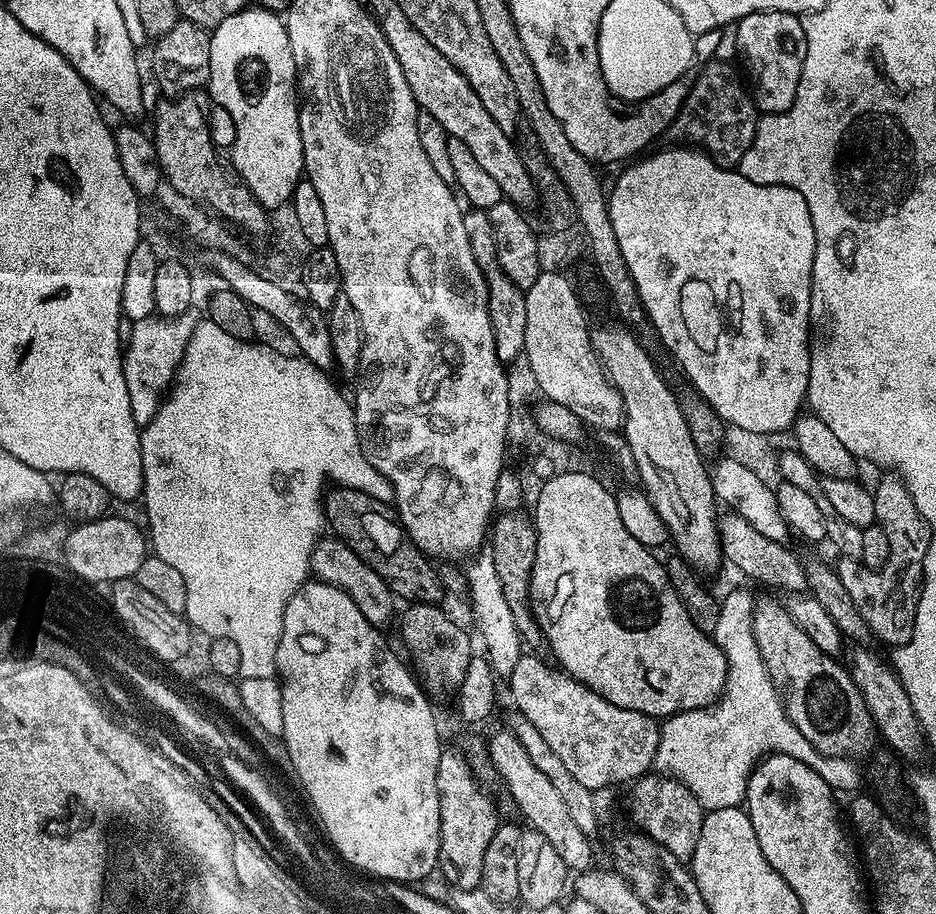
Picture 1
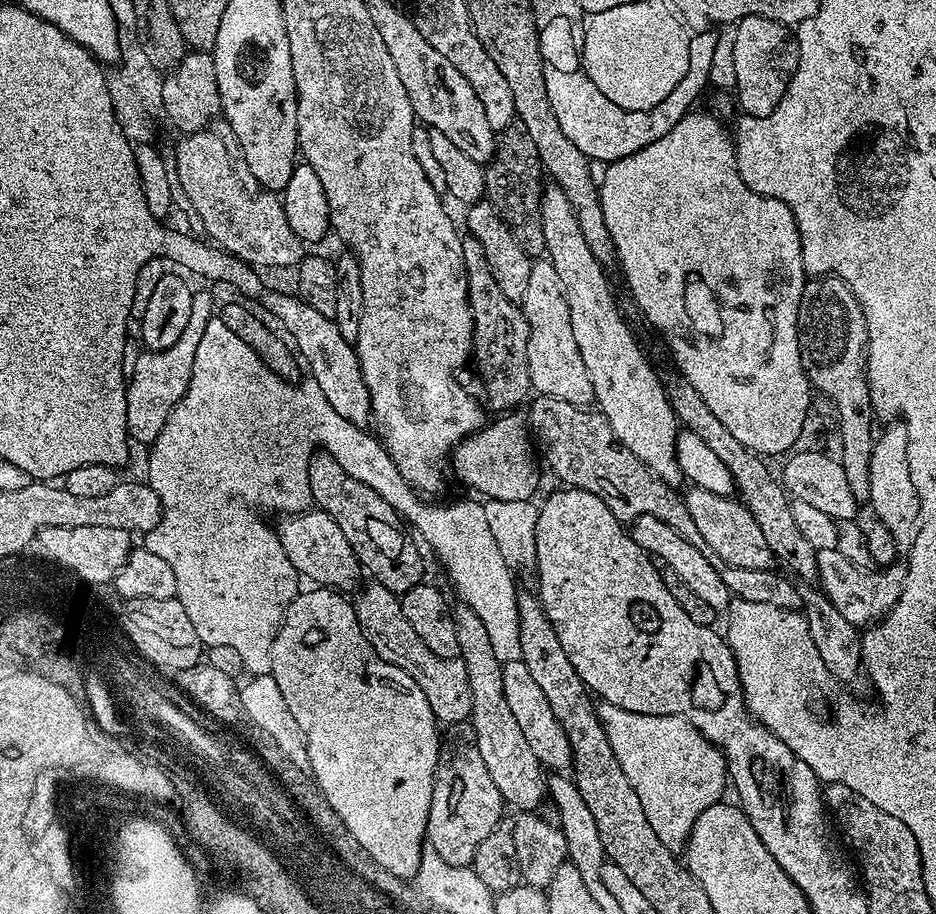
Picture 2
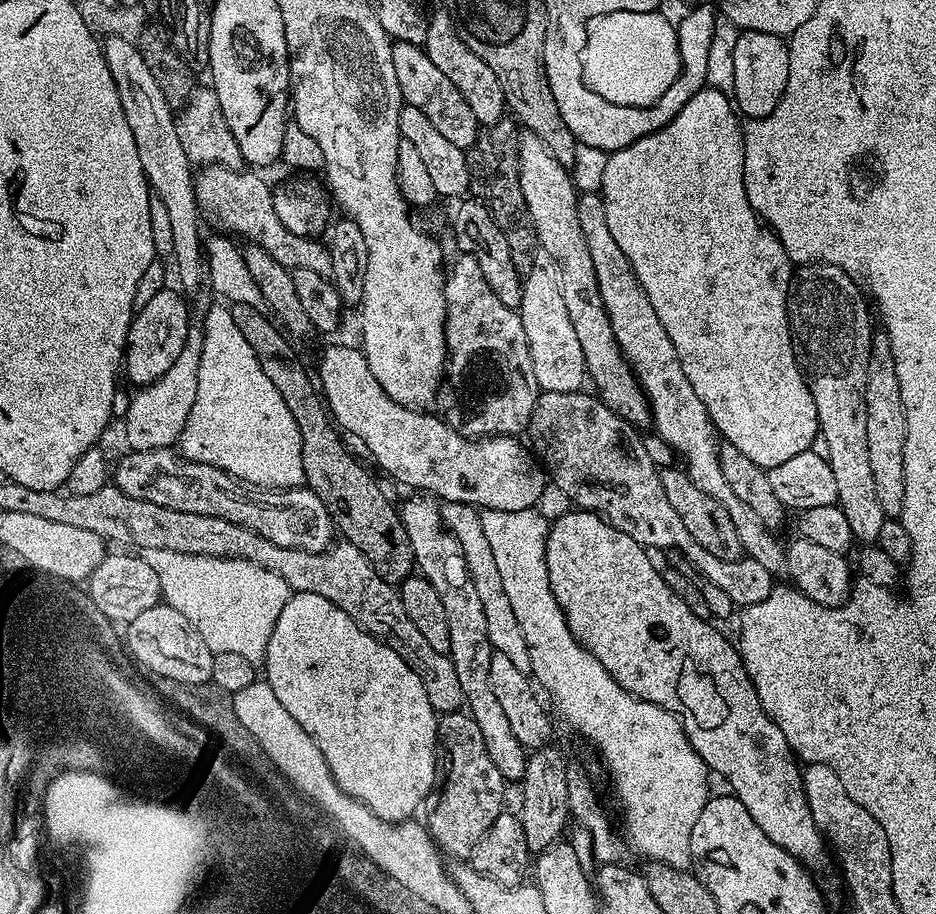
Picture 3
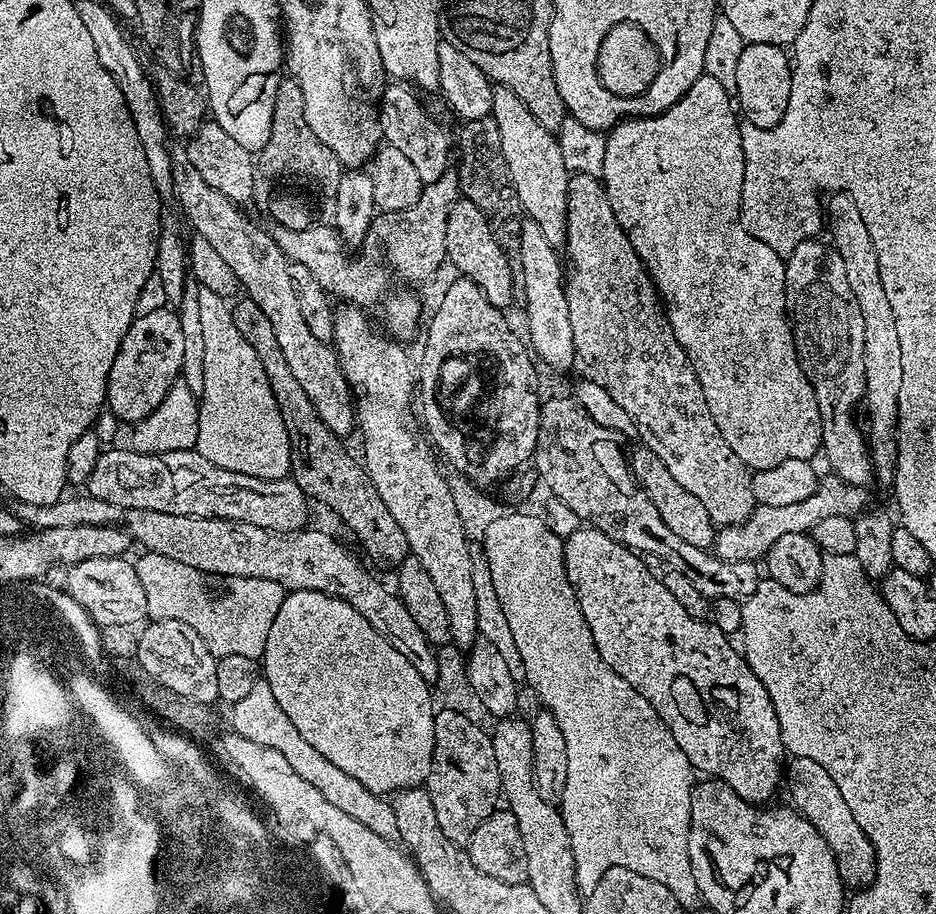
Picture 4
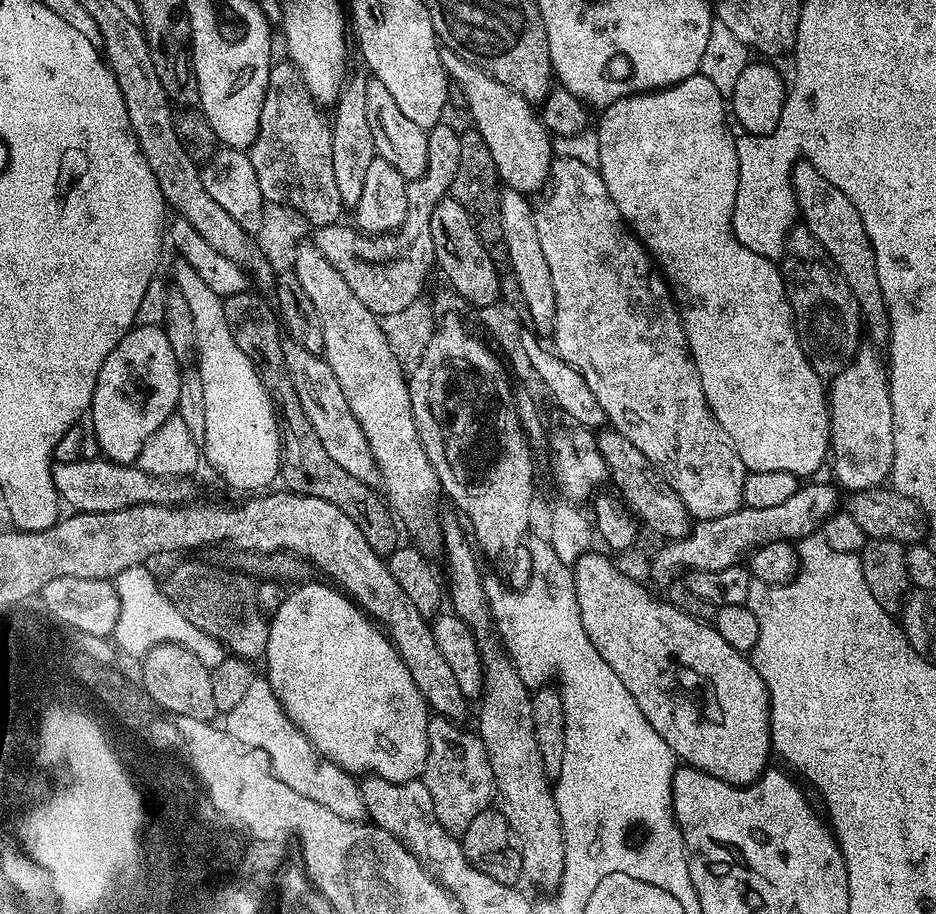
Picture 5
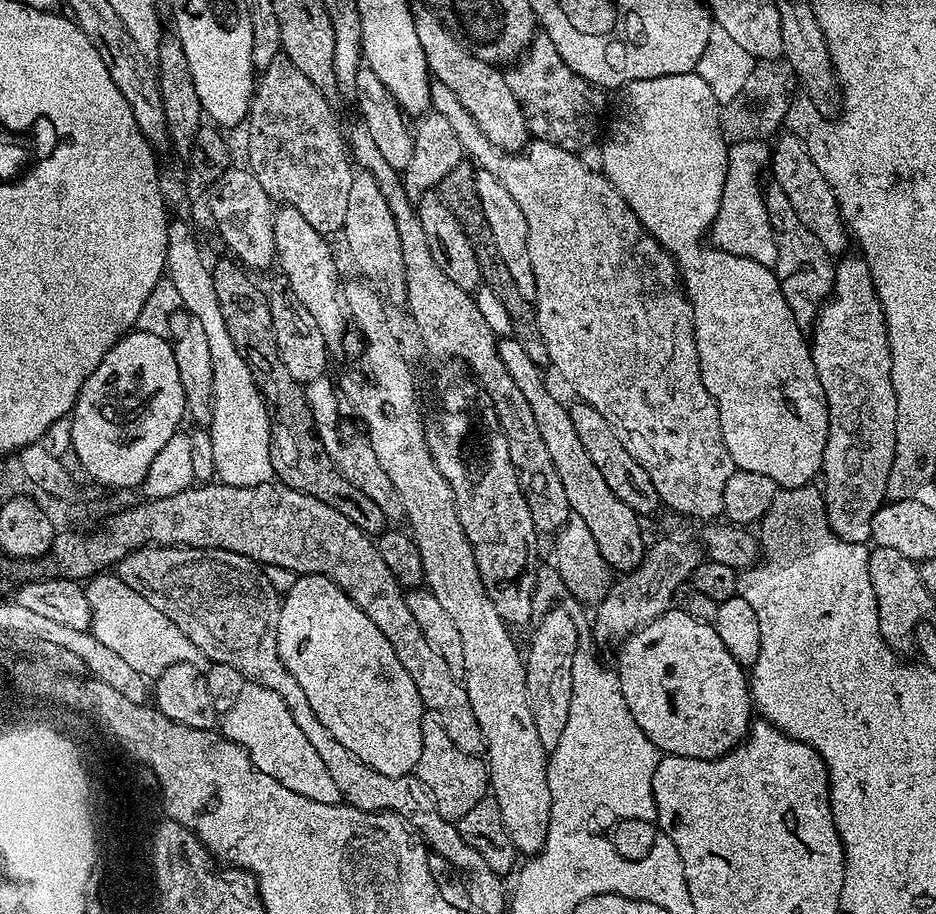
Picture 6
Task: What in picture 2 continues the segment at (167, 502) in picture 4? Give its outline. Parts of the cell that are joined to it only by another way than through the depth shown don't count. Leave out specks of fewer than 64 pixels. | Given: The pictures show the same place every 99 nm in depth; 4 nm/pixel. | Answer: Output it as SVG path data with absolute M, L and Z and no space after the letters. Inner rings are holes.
M319 510L297 512L289 515L278 527L278 535L282 550L286 550L286 558L295 566L297 573L304 576L316 586L331 588L341 594L352 594L361 587L362 569L350 542L346 542L346 534L338 530L338 522L330 518L330 514Z

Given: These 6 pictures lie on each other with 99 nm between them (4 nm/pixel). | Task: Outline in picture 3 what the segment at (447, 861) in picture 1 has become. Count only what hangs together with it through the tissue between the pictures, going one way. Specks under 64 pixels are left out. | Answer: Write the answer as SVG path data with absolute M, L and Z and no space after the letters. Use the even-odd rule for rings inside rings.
M467 711L446 712L438 720L438 748L442 753L443 773L442 783L439 785L440 797L432 808L432 813L426 819L426 827L432 834L437 848L441 853L452 856L471 857L474 846L490 830L490 826L500 817L504 804L504 787L506 781L498 766L494 766L494 758L486 750L486 742L482 738L482 730L478 730L478 722Z

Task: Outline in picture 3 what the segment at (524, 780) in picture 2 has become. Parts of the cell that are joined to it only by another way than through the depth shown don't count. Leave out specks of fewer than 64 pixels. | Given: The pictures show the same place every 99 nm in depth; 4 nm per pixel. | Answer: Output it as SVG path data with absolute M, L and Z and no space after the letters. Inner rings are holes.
M416 494L413 500L408 500L399 509L400 520L404 523L406 534L410 538L412 547L412 559L419 575L434 586L442 606L446 609L446 622L450 622L450 650L448 655L454 662L454 670L458 673L458 682L462 682L462 694L466 701L467 711L478 722L478 730L482 730L482 738L486 742L486 750L490 758L494 758L494 766L503 774L505 781L523 781L524 771L528 765L526 749L514 738L514 729L510 726L510 721L506 719L506 714L502 711L502 706L494 694L494 689L490 686L490 662L494 651L490 642L490 634L486 630L486 614L482 610L482 598L478 598L478 590L474 587L474 578L468 569L468 560L464 556L464 551L460 543L452 537L452 533L444 527L444 519L440 516L440 509L437 501L432 498L425 498L423 495Z

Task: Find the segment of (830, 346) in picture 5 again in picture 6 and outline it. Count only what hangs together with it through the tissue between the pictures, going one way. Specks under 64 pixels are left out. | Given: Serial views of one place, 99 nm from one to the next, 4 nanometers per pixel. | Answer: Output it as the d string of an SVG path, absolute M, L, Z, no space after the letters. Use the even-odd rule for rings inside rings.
M775 182L769 183L763 189L766 214L770 218L772 227L772 241L778 246L778 258L774 269L778 278L778 286L782 286L782 294L802 329L811 329L816 323L816 314L820 305L832 295L836 270L833 257L814 238L814 234L794 214L794 206L790 206L790 198L782 194L780 187Z

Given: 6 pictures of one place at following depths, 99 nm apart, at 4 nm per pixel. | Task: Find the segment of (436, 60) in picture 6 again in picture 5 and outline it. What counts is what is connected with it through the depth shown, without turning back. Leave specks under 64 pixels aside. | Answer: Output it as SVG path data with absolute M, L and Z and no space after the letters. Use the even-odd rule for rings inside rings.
M441 51L442 66L453 81L464 87L464 100L468 103L468 112L472 115L474 131L486 138L490 154L496 163L496 173L507 187L525 194L539 193L548 183L548 174L552 168L554 153L553 137L537 109L521 92L510 90L498 82L489 72L483 72L478 66L464 60L458 54Z

